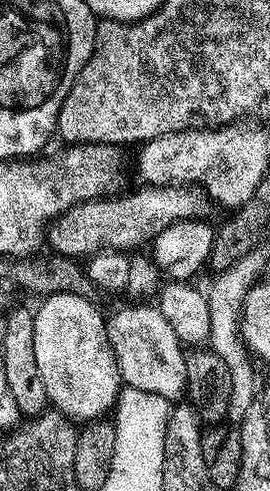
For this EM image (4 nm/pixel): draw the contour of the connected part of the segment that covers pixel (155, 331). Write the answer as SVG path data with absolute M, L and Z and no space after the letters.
M126 305L115 316L107 319L107 336L113 353L117 357L119 378L133 389L145 389L145 393L157 393L172 401L184 398L187 389L187 357L184 344L179 341L179 332L165 321L165 317L155 305Z

